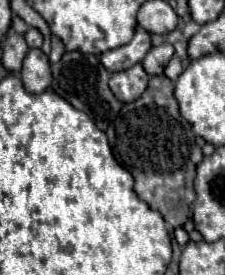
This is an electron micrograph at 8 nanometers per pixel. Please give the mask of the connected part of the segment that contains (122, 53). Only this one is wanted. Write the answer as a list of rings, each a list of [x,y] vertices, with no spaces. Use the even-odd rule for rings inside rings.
[[[137,26],[133,40],[121,48],[101,54],[101,62],[109,72],[121,72],[121,70],[127,70],[133,64],[141,62],[145,58],[145,54],[149,52],[149,48],[151,48],[151,34],[147,30],[143,30],[141,26]]]

